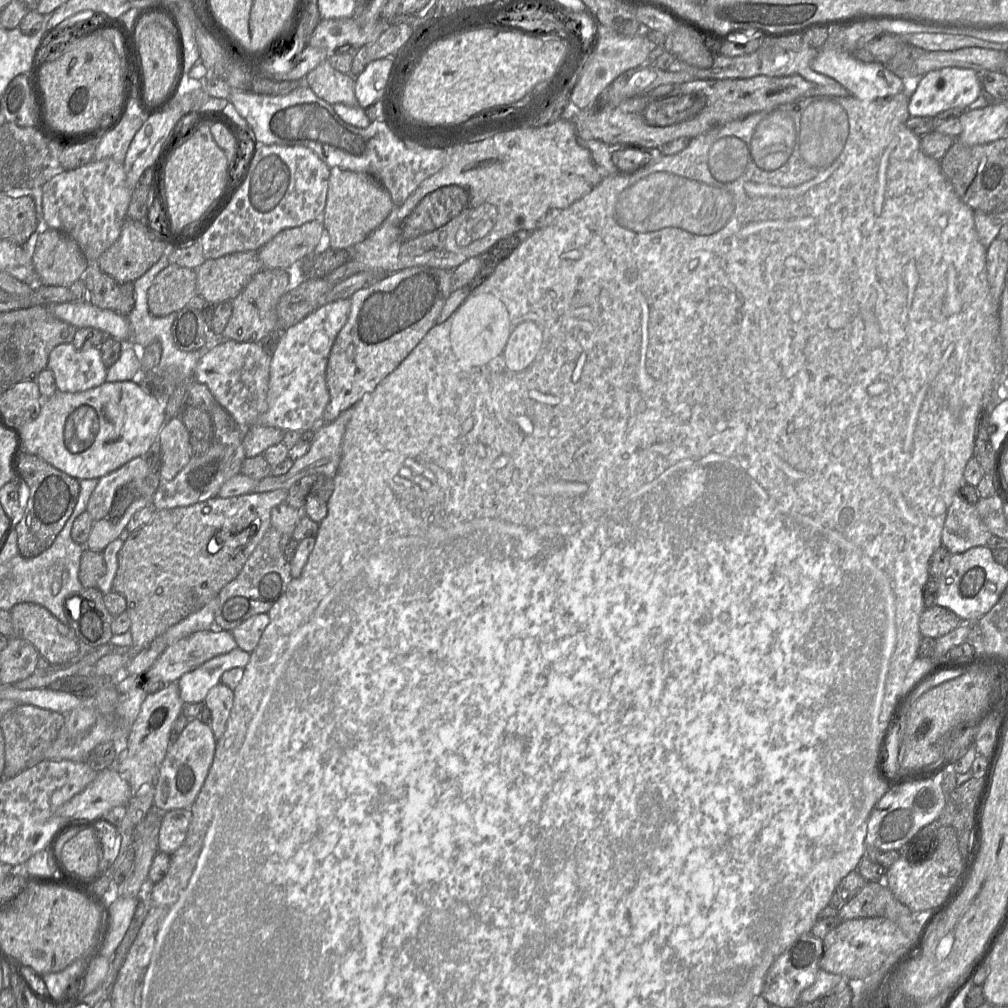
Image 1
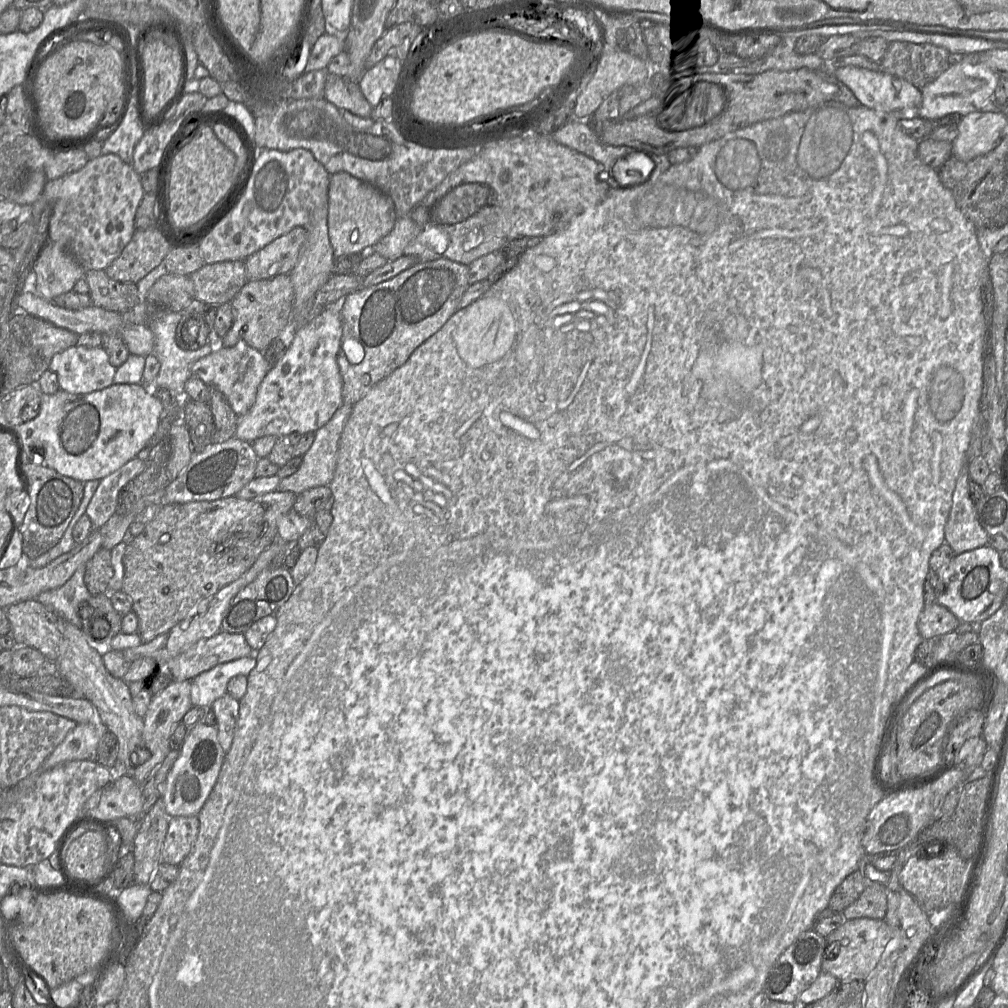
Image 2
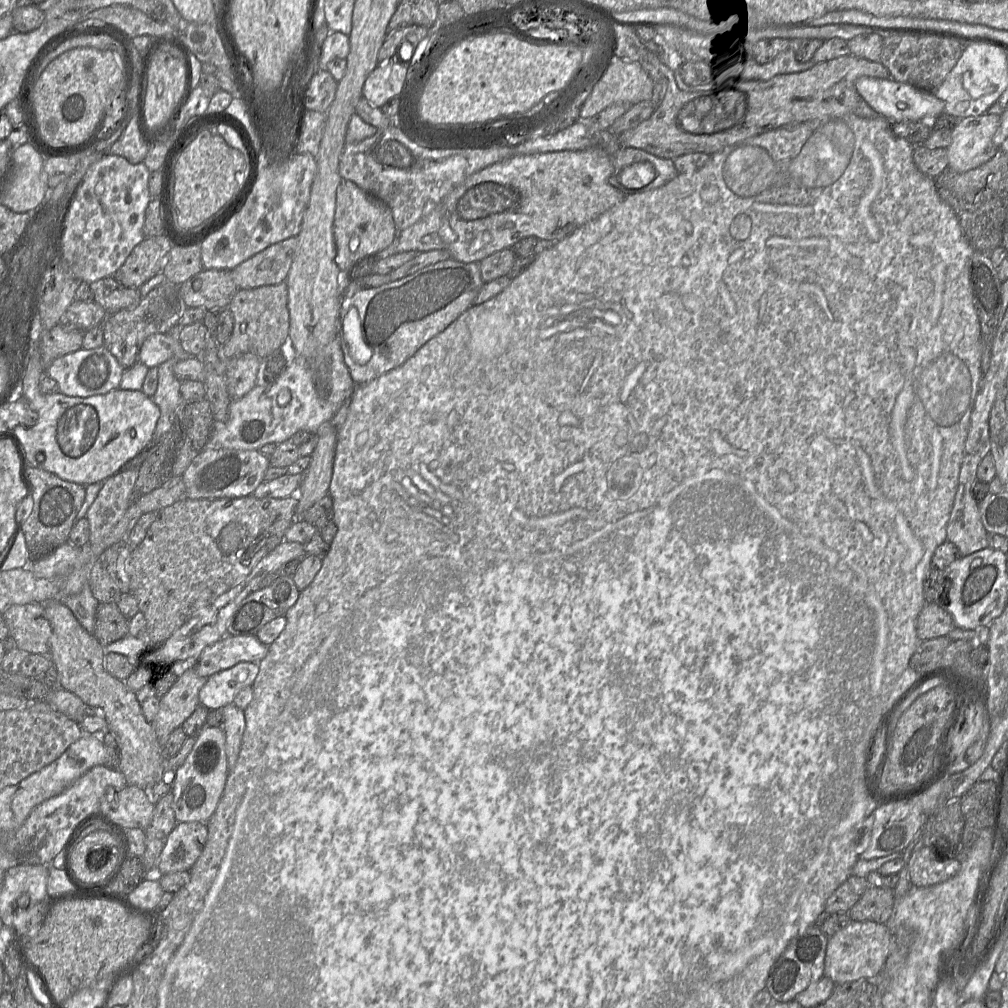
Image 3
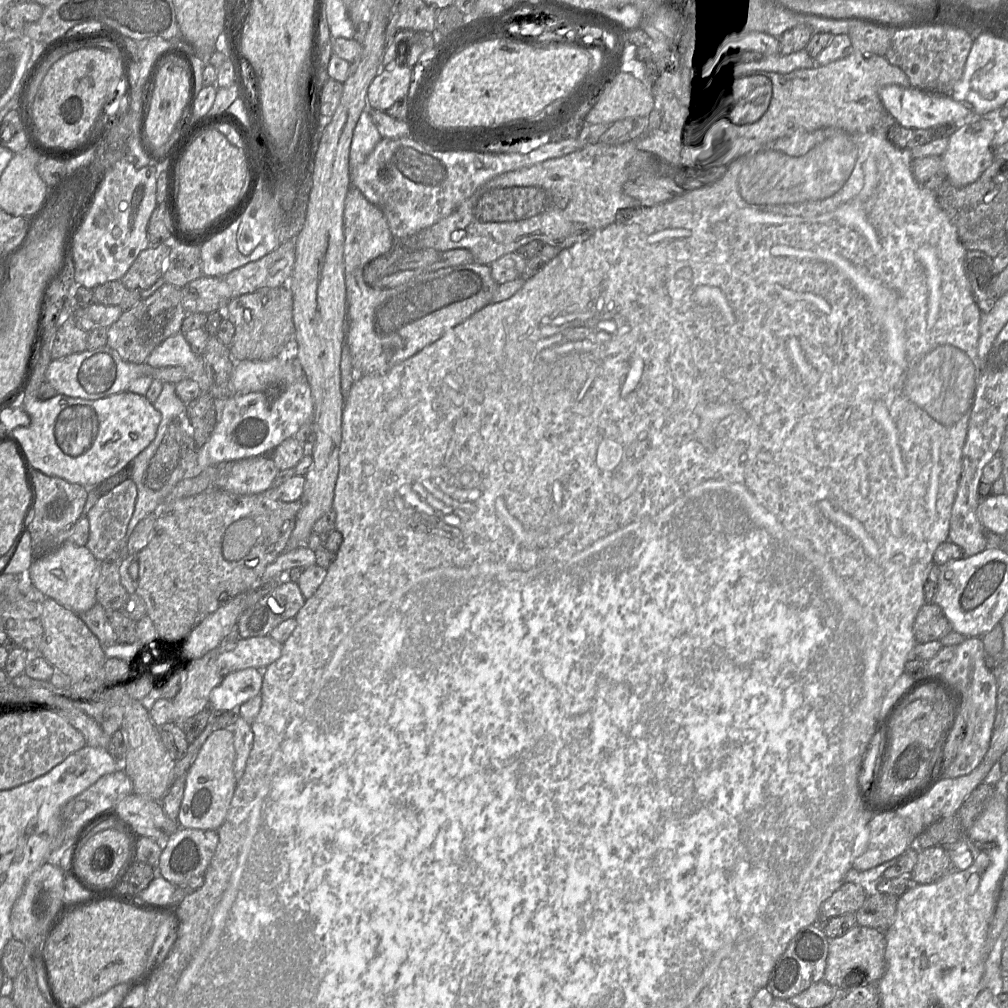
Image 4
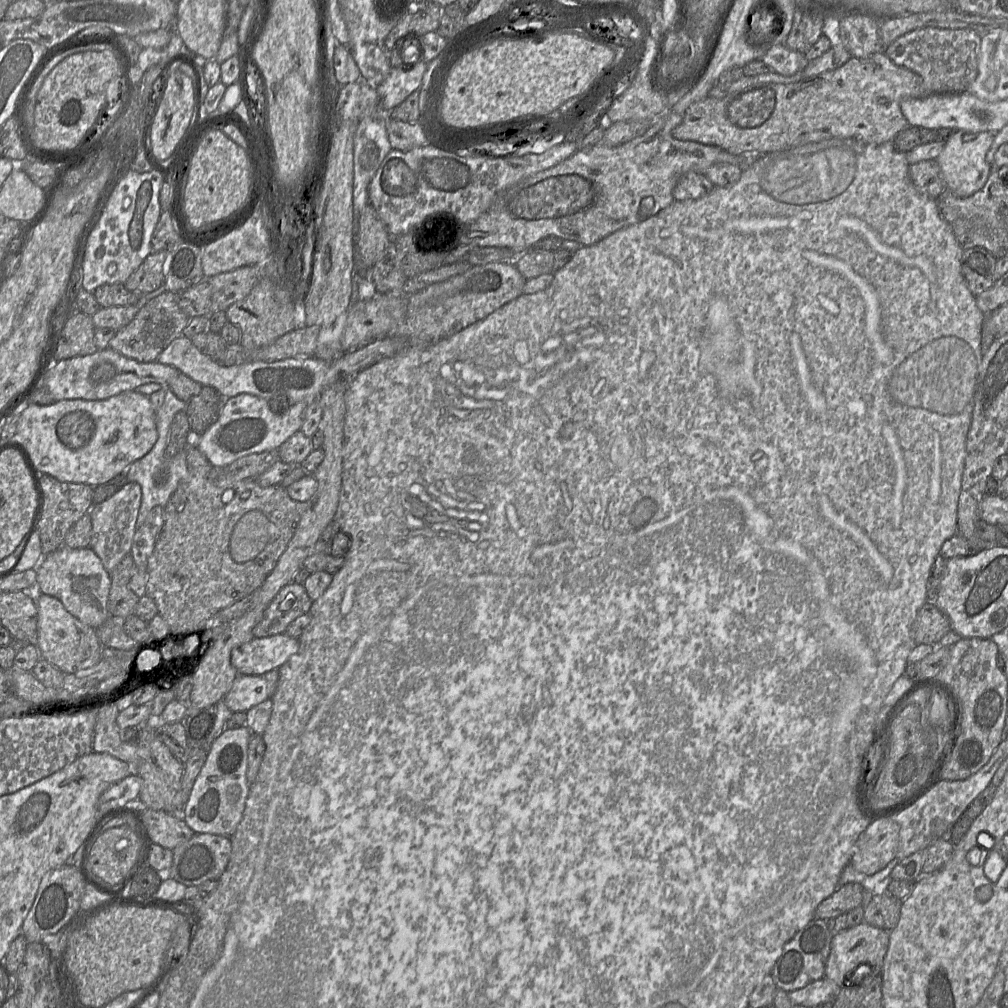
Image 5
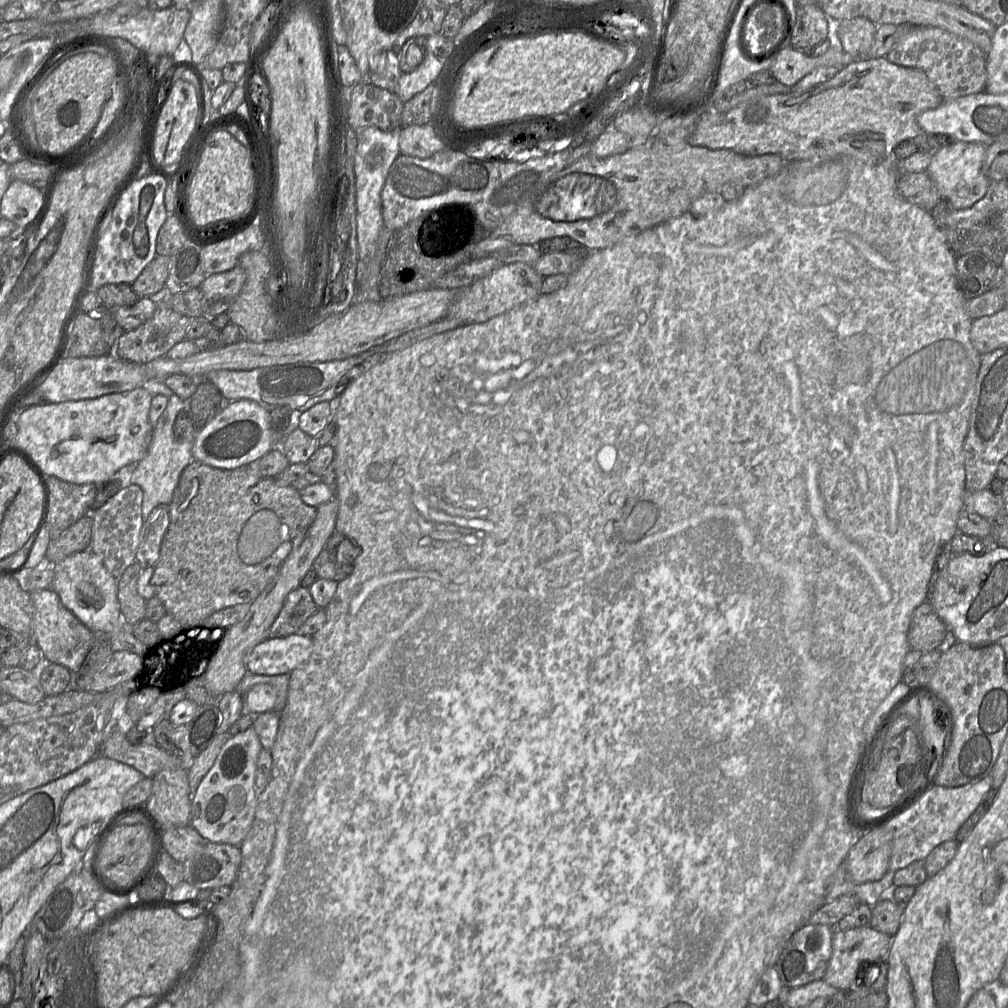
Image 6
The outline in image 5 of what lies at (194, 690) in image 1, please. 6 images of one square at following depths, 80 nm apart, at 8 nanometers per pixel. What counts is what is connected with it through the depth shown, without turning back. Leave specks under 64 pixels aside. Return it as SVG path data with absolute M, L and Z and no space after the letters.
M239 674L223 701L231 711L246 713L267 699L270 699L269 686L264 676Z

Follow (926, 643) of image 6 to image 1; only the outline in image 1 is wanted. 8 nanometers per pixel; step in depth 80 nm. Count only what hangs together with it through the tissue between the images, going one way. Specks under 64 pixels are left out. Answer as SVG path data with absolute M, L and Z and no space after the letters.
M934 605L921 614L919 628L922 636L937 639L957 628L962 621L953 611Z

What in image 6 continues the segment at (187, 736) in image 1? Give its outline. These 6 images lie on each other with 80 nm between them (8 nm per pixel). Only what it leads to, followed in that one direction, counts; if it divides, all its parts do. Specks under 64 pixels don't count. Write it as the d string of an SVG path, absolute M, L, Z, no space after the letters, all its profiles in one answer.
M253 727L229 735L211 769L194 791L190 826L208 841L240 846L253 823L258 791L255 786L257 758L263 746Z

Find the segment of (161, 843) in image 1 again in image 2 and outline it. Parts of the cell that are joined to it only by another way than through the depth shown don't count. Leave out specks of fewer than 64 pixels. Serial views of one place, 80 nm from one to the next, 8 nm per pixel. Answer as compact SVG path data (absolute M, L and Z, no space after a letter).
M171 817L161 850L161 862L179 866L191 852L199 832L198 817Z

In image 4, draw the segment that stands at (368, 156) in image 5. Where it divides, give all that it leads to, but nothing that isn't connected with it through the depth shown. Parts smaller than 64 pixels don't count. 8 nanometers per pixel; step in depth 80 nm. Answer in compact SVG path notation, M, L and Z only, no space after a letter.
M367 101L367 109L363 111L353 132L350 147L351 169L362 164L380 142L382 136L374 125Z

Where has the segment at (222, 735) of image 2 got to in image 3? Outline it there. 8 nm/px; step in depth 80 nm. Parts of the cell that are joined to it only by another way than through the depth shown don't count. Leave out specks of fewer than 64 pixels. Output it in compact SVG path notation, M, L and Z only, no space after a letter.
M234 703L219 709L222 714L222 729L226 736L226 756L229 770L233 769L239 756L242 737L246 727L243 710Z

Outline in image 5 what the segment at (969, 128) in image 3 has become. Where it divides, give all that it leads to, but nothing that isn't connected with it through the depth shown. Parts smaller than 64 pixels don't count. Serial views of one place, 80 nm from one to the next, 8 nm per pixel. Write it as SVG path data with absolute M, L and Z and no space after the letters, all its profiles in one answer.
M957 130L945 142L944 149L936 161L939 164L946 188L956 196L969 197L985 185L992 170L987 161L987 153L993 139L994 133L991 132L972 133Z

